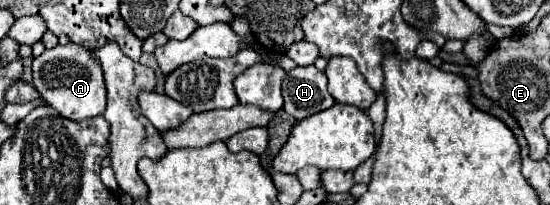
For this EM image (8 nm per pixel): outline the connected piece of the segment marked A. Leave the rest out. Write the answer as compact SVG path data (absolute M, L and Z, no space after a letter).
M70 41L68 45L46 49L40 57L34 57L32 61L32 79L40 97L66 119L82 121L94 115L102 115L106 109L106 85L102 77L102 67L92 51L84 45L76 45Z

